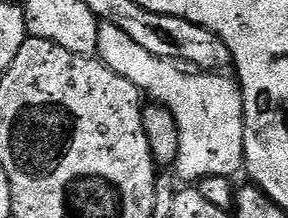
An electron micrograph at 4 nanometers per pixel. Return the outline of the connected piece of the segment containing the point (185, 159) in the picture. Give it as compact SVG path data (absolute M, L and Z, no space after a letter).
M101 22L100 62L105 63L114 73L126 77L145 96L148 95L153 104L164 107L178 121L178 157L174 168L177 180L199 181L206 177L236 177L245 170L244 166L244 95L240 92L239 82L235 78L227 79L224 73L193 73L171 59L154 57L154 53L146 53L142 45L137 45L130 33L122 33L118 25Z

